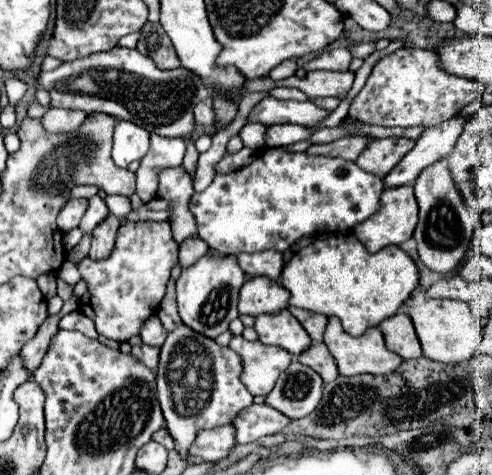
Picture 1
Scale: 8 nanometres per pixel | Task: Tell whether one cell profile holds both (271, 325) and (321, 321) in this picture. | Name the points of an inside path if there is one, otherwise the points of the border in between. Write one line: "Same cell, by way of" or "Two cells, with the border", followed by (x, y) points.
Two cells, with the border (288, 309), (297, 318), (298, 323), (307, 331), (307, 334), (309, 334), (310, 339), (314, 343)

